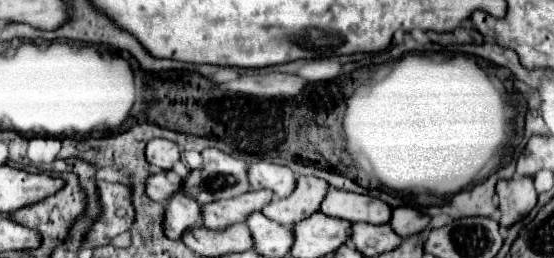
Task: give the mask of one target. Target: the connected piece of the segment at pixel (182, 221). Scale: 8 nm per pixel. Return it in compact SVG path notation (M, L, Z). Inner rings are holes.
M175 194L169 200L167 206L167 216L163 222L165 236L171 240L181 240L181 236L195 228L203 226L203 216L201 216L201 204L197 200L191 200L185 194Z

